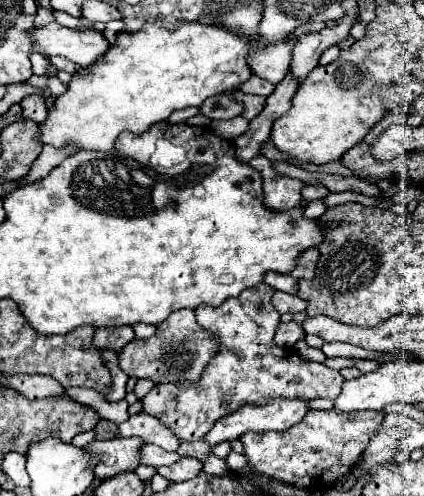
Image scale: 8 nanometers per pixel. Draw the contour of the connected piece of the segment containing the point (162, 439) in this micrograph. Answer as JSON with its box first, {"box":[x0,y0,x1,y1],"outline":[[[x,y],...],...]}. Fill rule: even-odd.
{"box":[117,413,181,451],"outline":[[[145,413],[131,415],[125,423],[121,423],[117,437],[141,437],[145,439],[145,443],[155,443],[165,451],[177,451],[177,447],[181,445],[181,439],[177,439],[173,431]]]}

